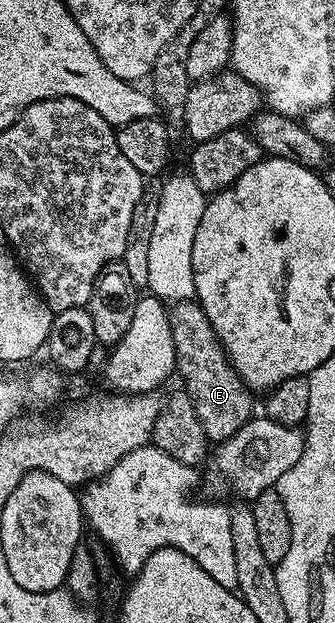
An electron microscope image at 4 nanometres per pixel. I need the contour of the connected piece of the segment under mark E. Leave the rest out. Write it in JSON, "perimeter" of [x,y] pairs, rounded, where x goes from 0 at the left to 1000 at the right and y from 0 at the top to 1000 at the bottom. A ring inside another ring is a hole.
{"perimeter":[[[528,482],[501,494],[507,536],[519,536],[519,562],[525,563],[525,597],[549,608],[546,628],[561,631],[567,645],[579,645],[579,658],[591,658],[591,671],[603,677],[603,690],[615,690],[624,708],[654,709],[710,697],[734,677],[755,673],[755,624],[728,615],[728,608],[699,594],[681,567],[657,554],[645,533],[627,523],[615,504],[597,496],[594,486],[573,482]]]}

